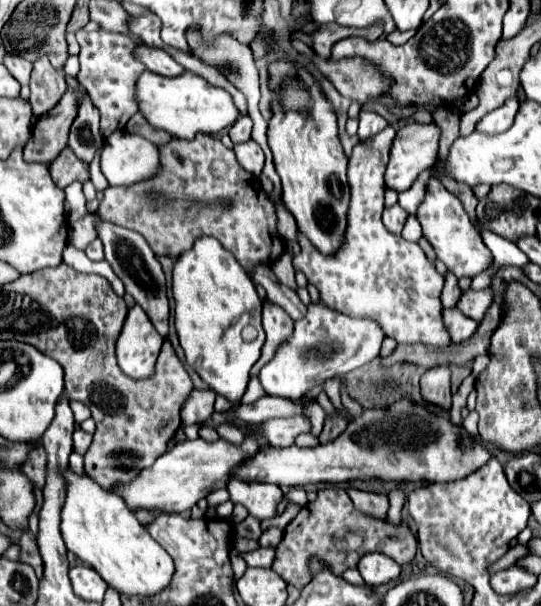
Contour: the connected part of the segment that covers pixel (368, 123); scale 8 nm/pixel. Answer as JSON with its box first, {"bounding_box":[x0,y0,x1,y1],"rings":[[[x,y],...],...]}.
{"bounding_box":[357,109,387,141],"rings":[[[365,109],[359,113],[359,133],[357,135],[361,141],[369,139],[371,135],[379,133],[385,127],[387,127],[387,121],[381,115],[377,115],[373,111],[365,111]]]}

